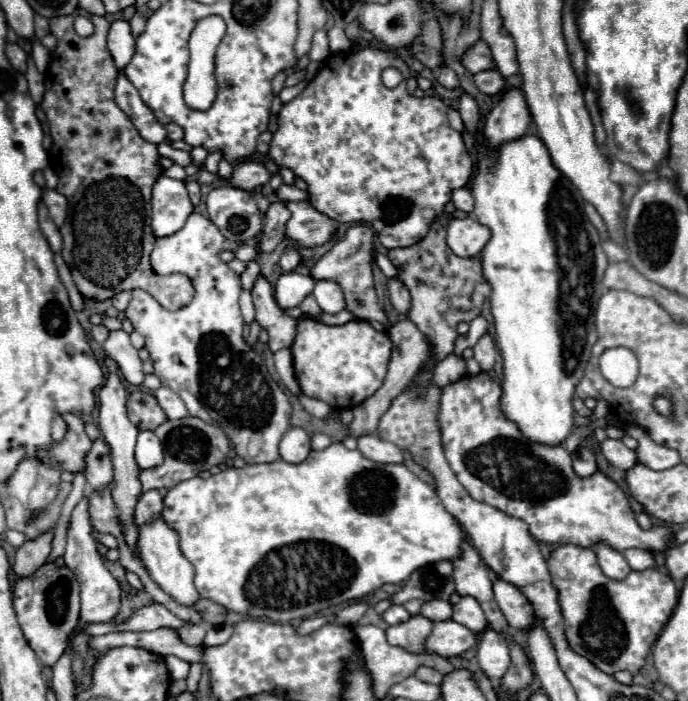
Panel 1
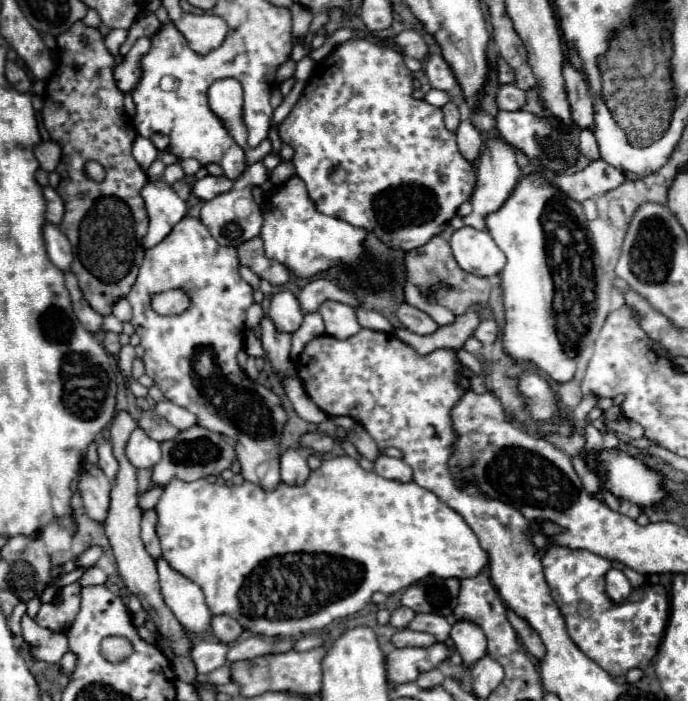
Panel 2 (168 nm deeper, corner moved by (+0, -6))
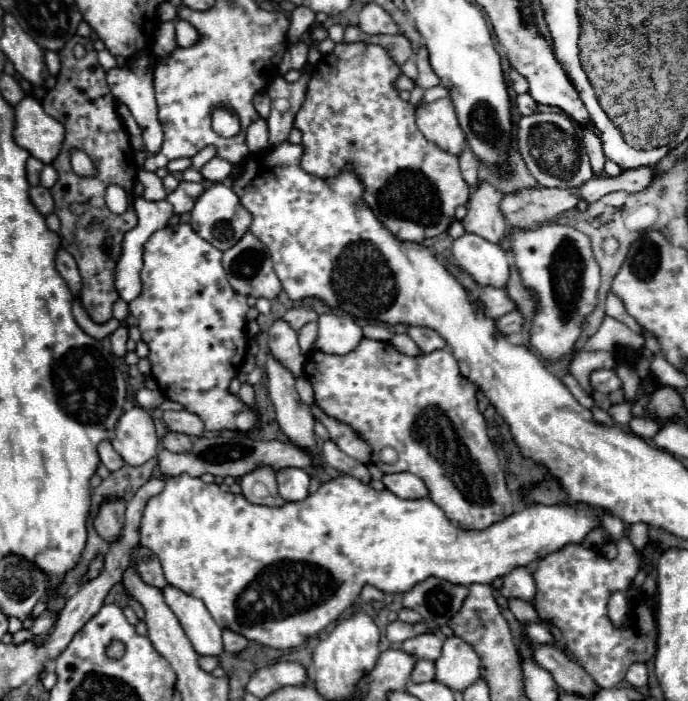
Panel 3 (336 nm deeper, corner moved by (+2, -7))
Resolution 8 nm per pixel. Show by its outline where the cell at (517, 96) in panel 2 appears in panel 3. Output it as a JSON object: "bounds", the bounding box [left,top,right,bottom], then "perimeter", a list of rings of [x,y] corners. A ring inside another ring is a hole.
{"bounds":[515,93,537,115],"perimeter":[[[523,93],[523,95],[517,95],[517,97],[515,97],[515,107],[517,107],[517,111],[519,111],[521,115],[531,115],[531,113],[535,111],[537,103],[531,99],[529,93]]]}

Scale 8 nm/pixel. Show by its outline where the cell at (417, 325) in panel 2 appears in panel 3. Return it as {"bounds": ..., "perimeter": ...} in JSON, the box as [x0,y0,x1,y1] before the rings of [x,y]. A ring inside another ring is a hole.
{"bounds":[407,325,447,353],"perimeter":[[[409,325],[407,333],[419,345],[421,353],[431,353],[431,351],[443,349],[447,345],[445,339],[437,331],[433,331],[429,327],[413,327],[413,325]]]}

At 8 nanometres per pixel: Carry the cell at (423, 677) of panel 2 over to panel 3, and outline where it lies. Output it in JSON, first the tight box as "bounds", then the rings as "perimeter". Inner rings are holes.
{"bounds":[411,659,435,683],"perimeter":[[[419,659],[415,669],[413,669],[411,681],[413,683],[427,683],[427,681],[433,681],[433,679],[435,679],[435,663]]]}

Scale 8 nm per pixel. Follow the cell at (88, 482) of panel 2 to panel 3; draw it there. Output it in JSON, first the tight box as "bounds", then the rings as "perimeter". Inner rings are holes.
{"bounds":[93,497,125,541],"perimeter":[[[121,497],[105,499],[99,507],[99,513],[93,519],[93,527],[105,541],[115,541],[123,529],[123,517],[125,513],[125,501]]]}

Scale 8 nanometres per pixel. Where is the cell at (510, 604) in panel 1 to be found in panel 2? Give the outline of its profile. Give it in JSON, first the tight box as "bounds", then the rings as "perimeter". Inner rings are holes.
{"bounds":[507,610,547,660],"perimeter":[[[507,610],[507,616],[509,616],[511,626],[513,626],[515,632],[519,634],[519,638],[521,638],[525,650],[527,650],[531,656],[535,656],[537,660],[543,660],[543,656],[545,656],[547,650],[545,650],[545,646],[543,646],[543,642],[541,642],[541,638],[539,638],[539,634],[535,634],[535,630],[531,630],[531,626],[529,626],[527,622],[523,622],[523,618],[519,618],[513,610]]]}

